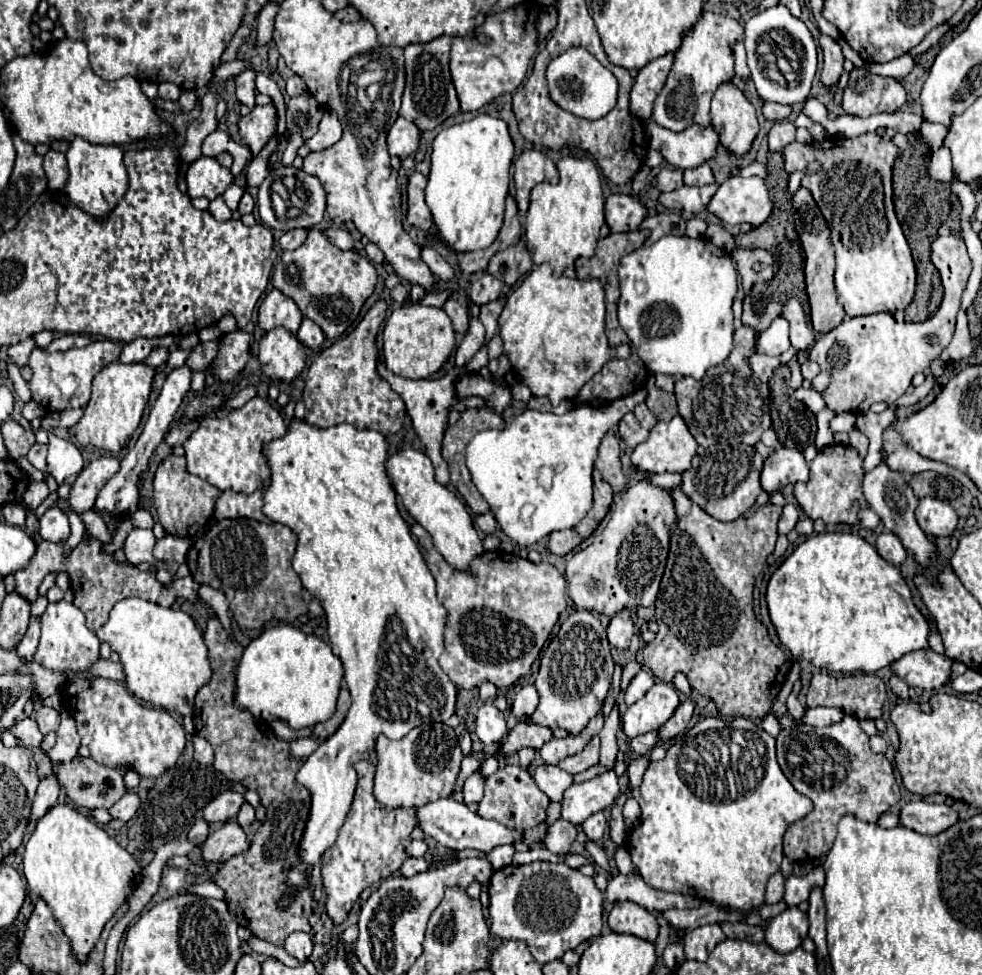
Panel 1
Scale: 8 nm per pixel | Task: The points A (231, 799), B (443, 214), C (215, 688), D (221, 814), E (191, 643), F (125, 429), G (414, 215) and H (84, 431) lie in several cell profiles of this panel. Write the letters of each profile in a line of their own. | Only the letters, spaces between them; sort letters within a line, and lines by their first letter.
A D
B
C
E
F H
G

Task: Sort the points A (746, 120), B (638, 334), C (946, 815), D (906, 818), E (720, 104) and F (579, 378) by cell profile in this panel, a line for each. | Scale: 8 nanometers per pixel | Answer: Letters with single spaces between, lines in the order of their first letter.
A E
B
C D
F

